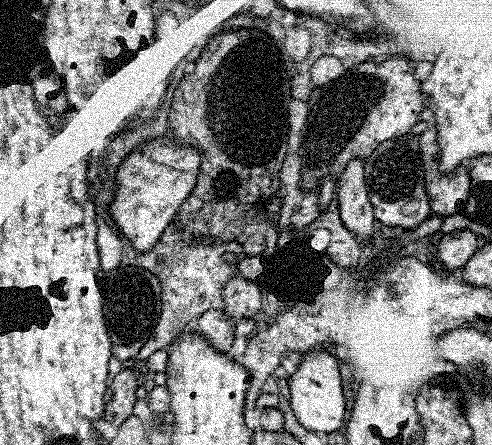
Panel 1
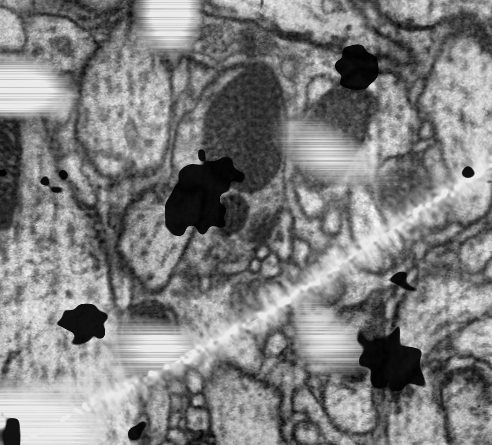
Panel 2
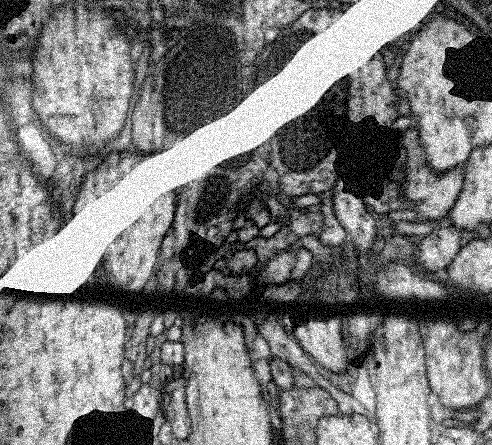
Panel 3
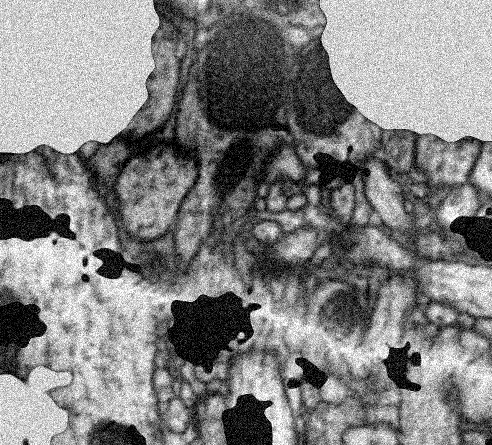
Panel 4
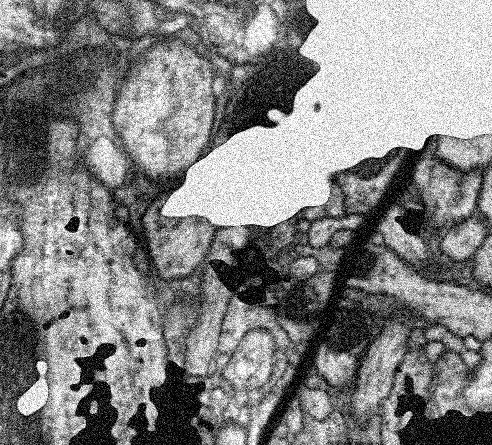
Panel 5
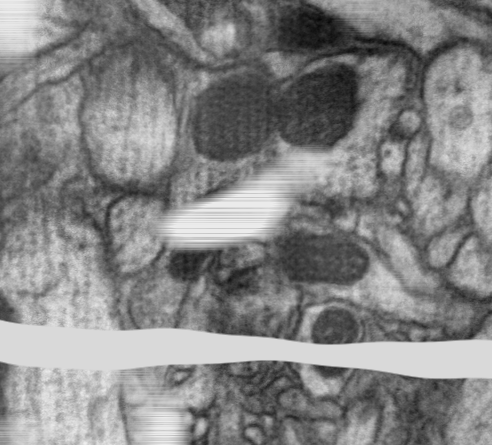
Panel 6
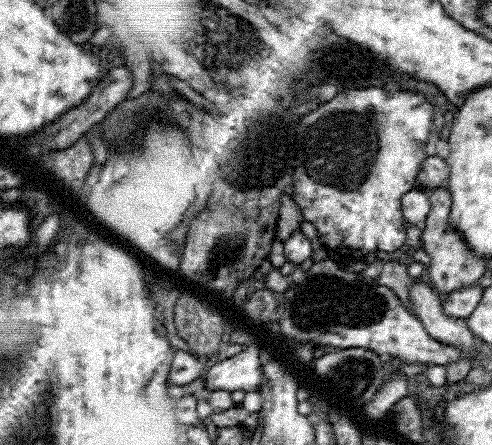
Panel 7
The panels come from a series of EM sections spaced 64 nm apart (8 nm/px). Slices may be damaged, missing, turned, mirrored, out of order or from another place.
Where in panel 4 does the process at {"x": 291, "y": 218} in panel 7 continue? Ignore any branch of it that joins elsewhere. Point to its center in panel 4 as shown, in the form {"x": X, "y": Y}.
{"x": 284, "y": 163}

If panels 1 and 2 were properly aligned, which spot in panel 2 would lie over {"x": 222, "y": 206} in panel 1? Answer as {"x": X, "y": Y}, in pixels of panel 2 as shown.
{"x": 232, "y": 234}

